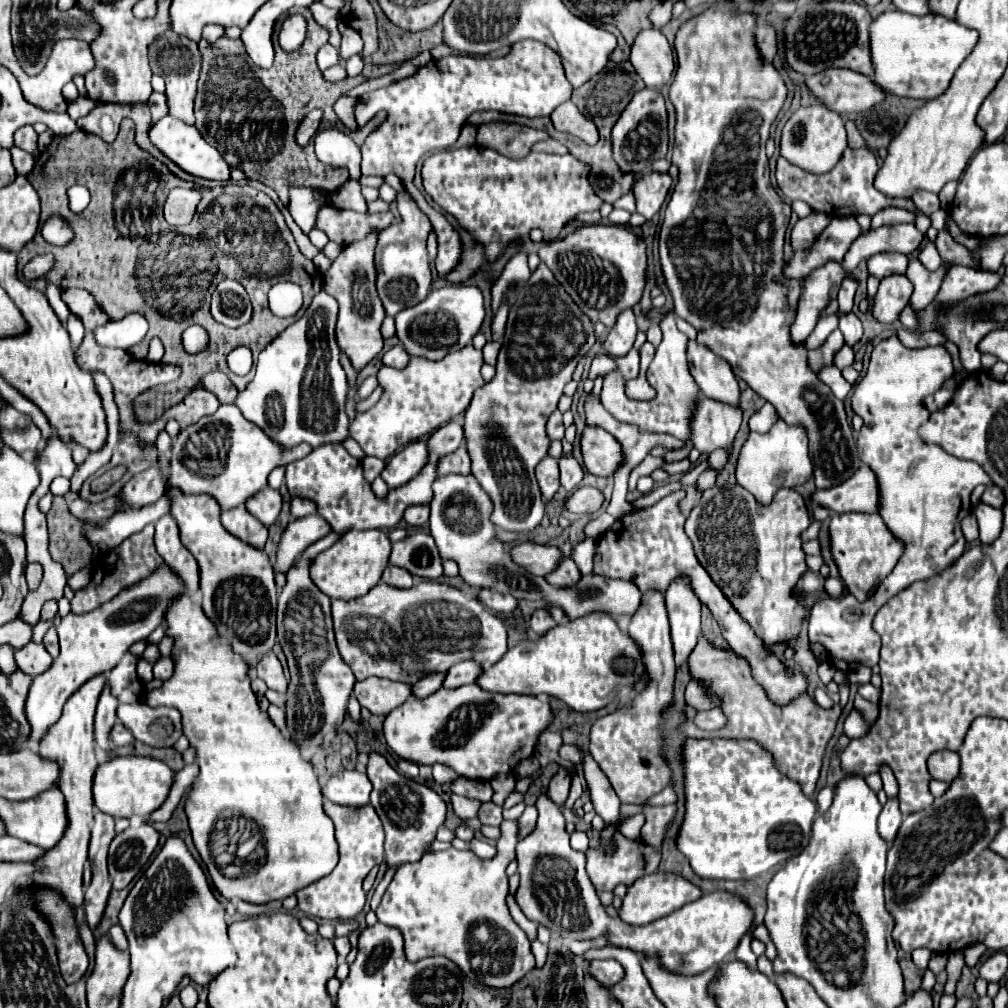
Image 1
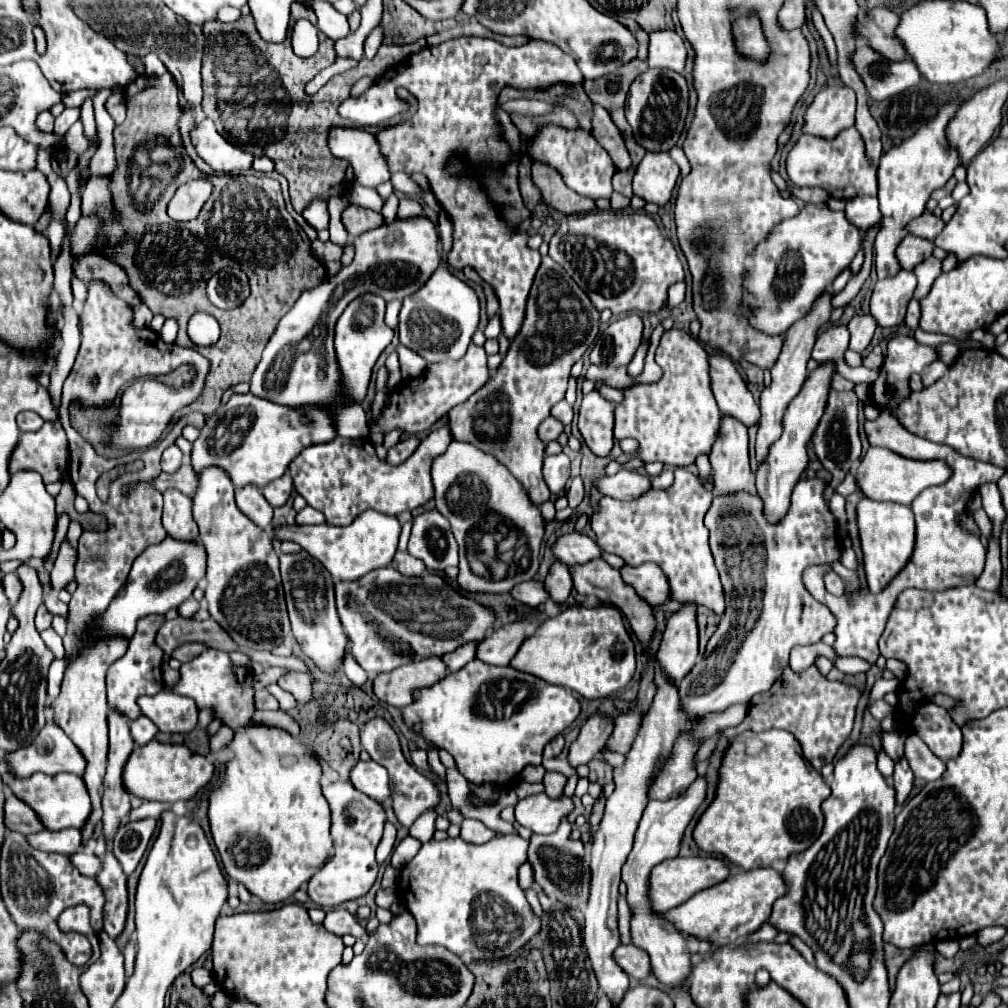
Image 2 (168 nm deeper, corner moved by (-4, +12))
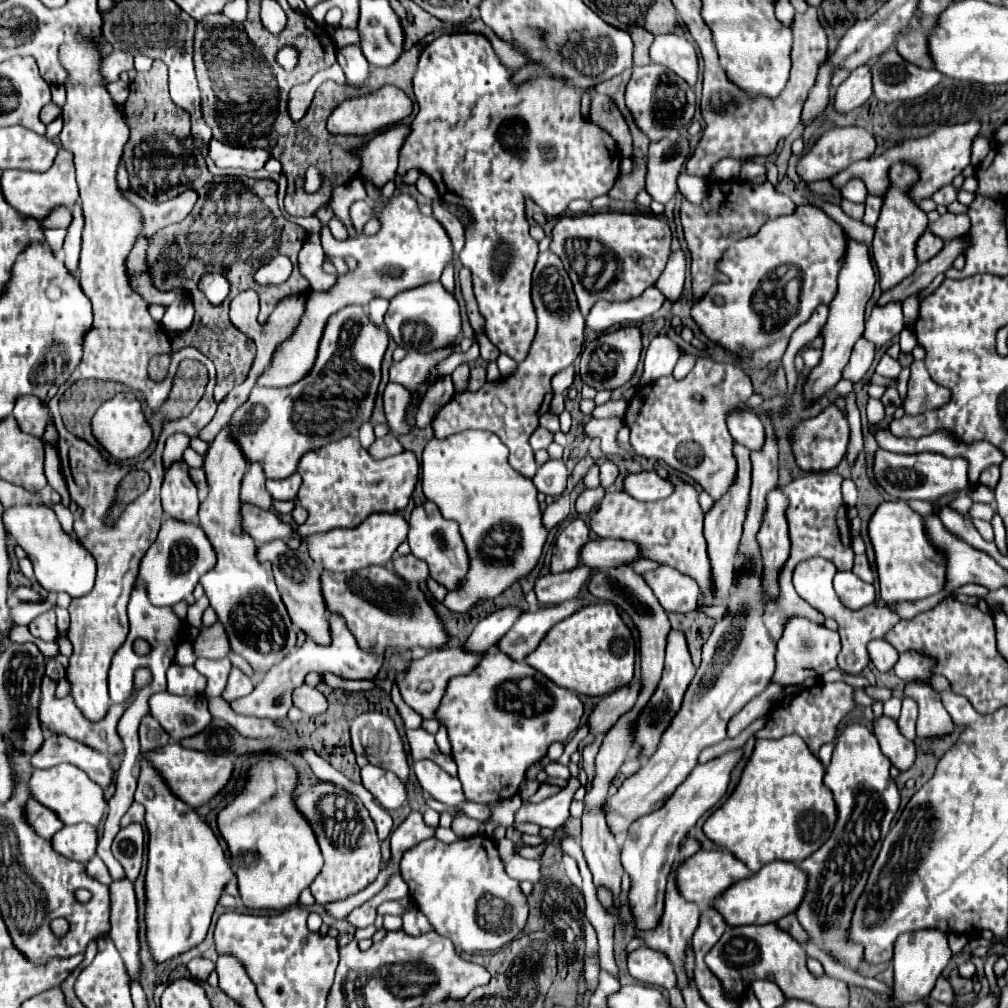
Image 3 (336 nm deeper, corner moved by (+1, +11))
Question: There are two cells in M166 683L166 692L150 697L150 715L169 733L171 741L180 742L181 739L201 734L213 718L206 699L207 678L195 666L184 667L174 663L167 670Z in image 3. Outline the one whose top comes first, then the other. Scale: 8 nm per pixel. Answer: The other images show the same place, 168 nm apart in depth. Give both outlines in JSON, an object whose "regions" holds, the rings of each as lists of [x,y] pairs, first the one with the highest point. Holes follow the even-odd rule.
{"regions":[[[[171,664],[166,674],[167,689],[170,695],[185,697],[206,696],[207,678],[195,666]]],[[[159,692],[150,697],[149,705],[150,715],[174,742],[201,734],[213,718],[206,696],[185,697]]]]}

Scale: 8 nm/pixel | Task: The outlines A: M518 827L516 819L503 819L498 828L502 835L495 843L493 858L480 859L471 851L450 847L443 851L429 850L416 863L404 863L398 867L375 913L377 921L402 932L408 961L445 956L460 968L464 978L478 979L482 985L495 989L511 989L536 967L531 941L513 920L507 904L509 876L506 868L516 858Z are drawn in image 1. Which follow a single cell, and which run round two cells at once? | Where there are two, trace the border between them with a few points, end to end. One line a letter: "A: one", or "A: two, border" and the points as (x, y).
A: one

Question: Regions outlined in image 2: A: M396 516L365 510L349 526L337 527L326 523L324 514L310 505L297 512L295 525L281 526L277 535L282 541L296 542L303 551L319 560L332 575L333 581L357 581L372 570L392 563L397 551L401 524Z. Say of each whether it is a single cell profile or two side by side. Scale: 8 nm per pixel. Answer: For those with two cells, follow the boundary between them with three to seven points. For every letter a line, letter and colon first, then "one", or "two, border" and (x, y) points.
A: two, border (325, 523), (310, 524), (295, 525)

